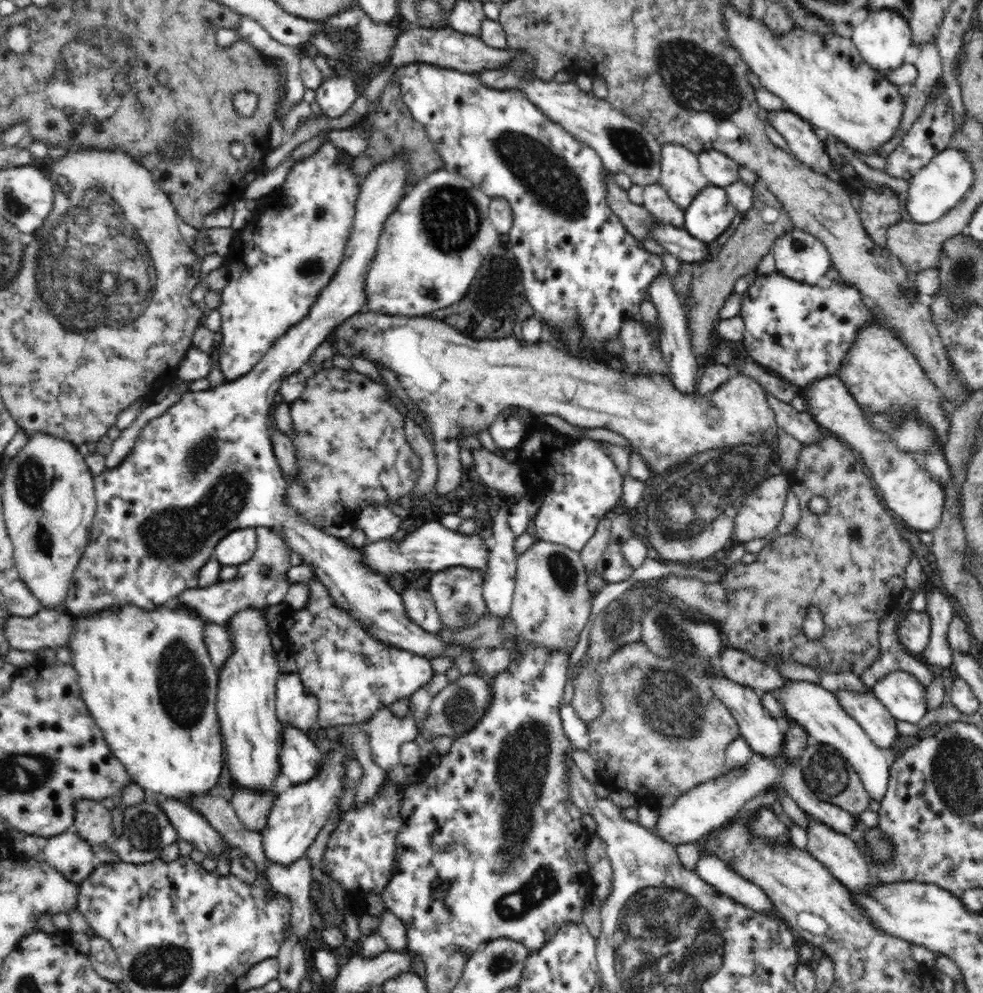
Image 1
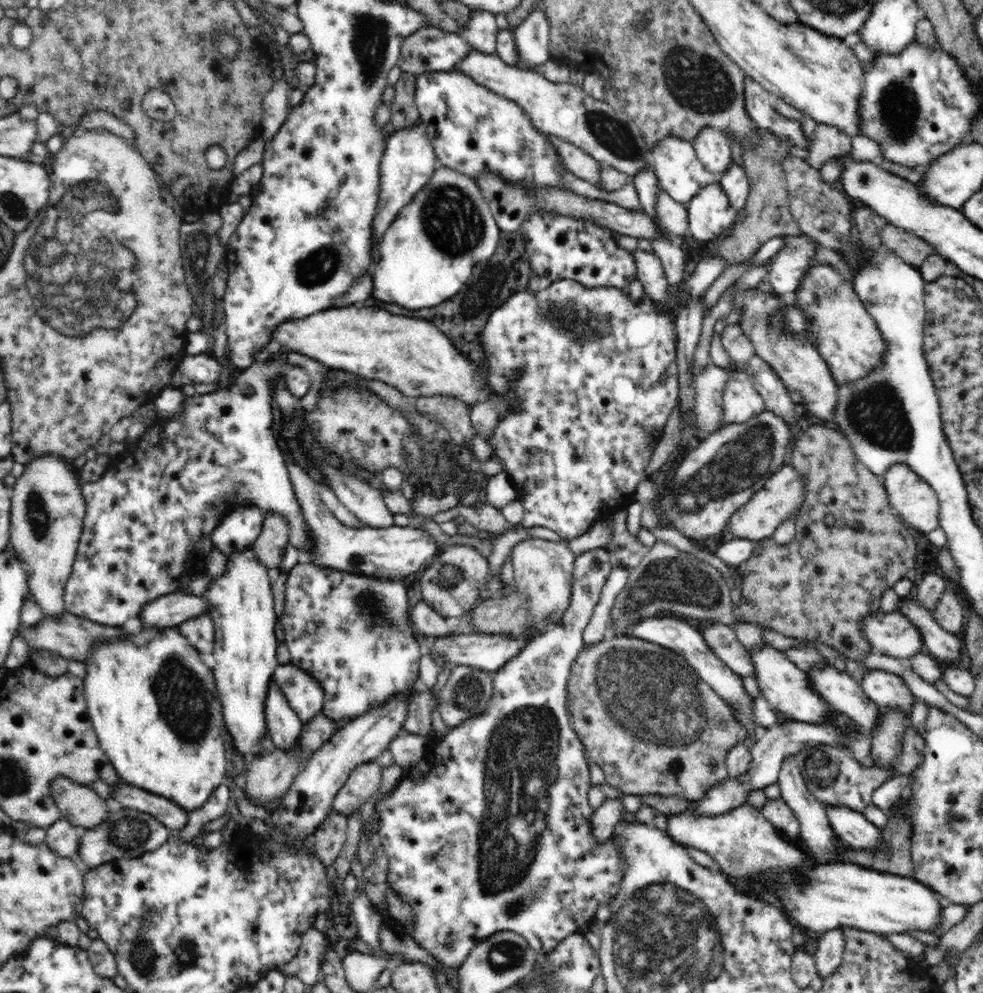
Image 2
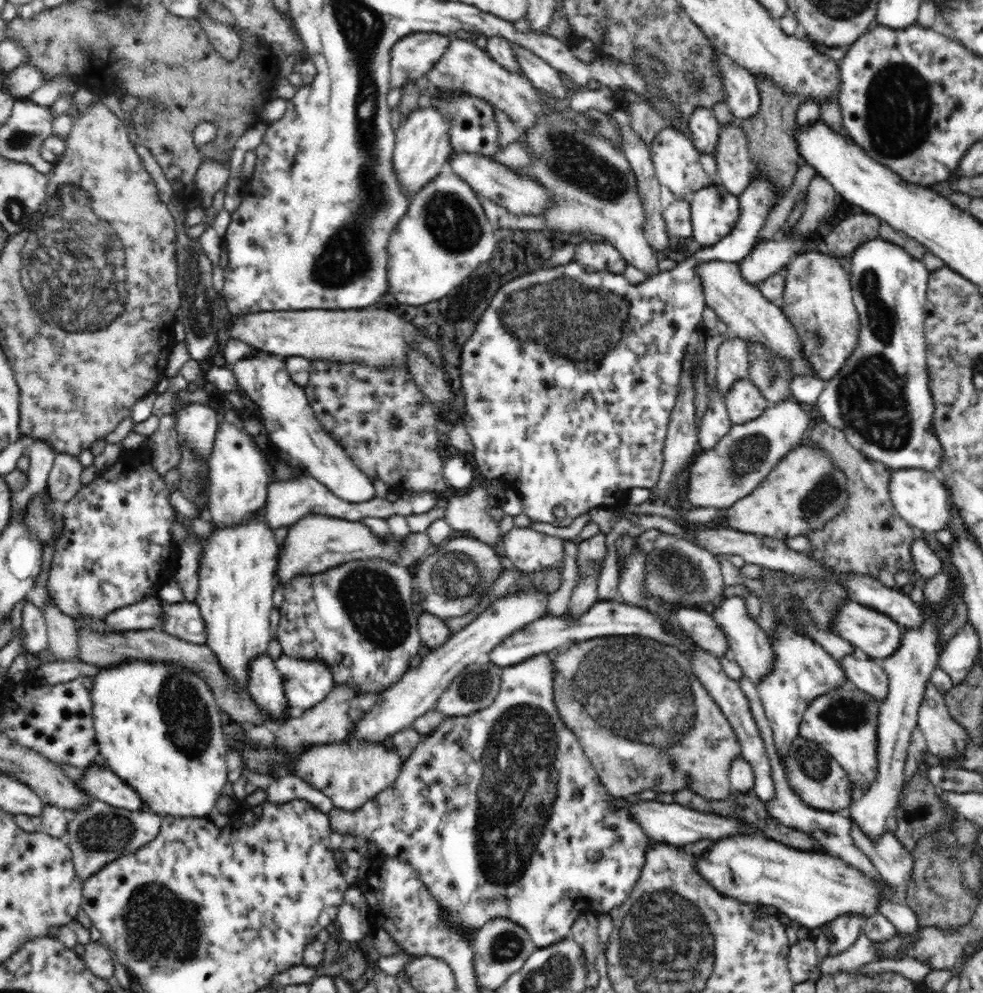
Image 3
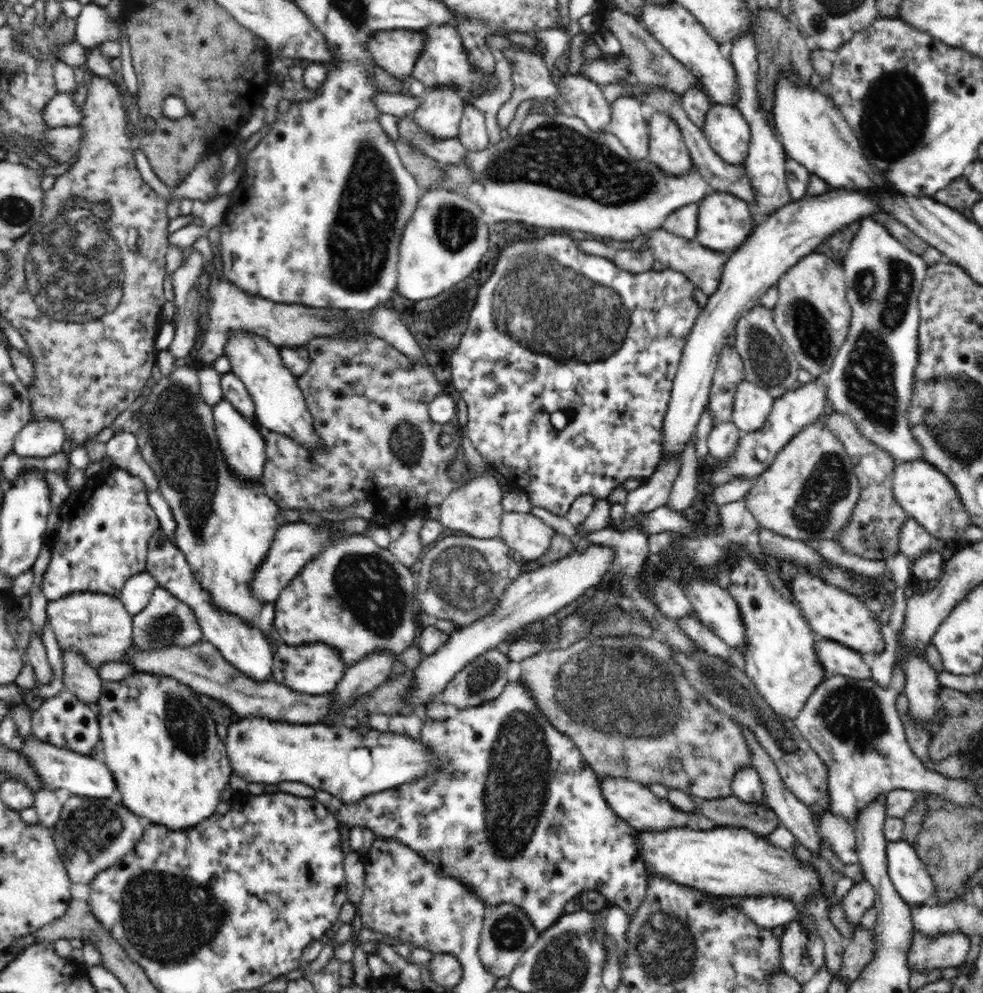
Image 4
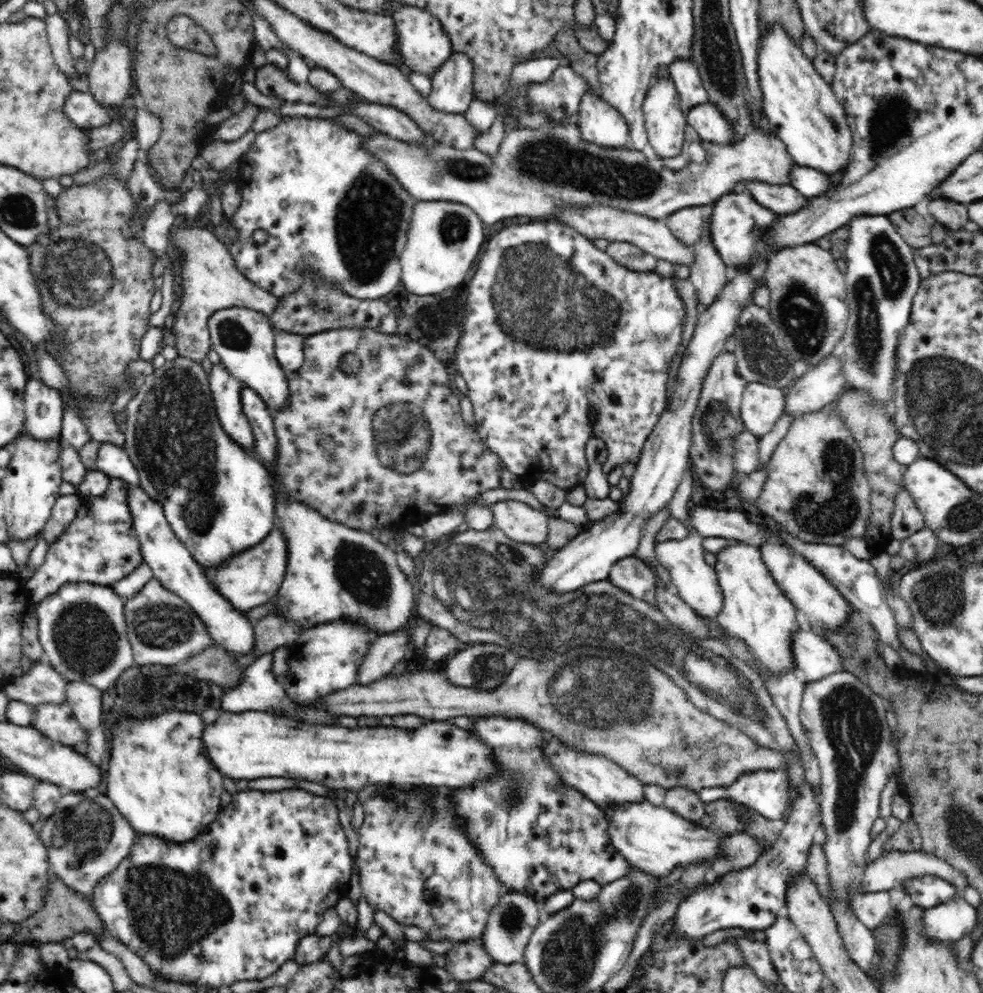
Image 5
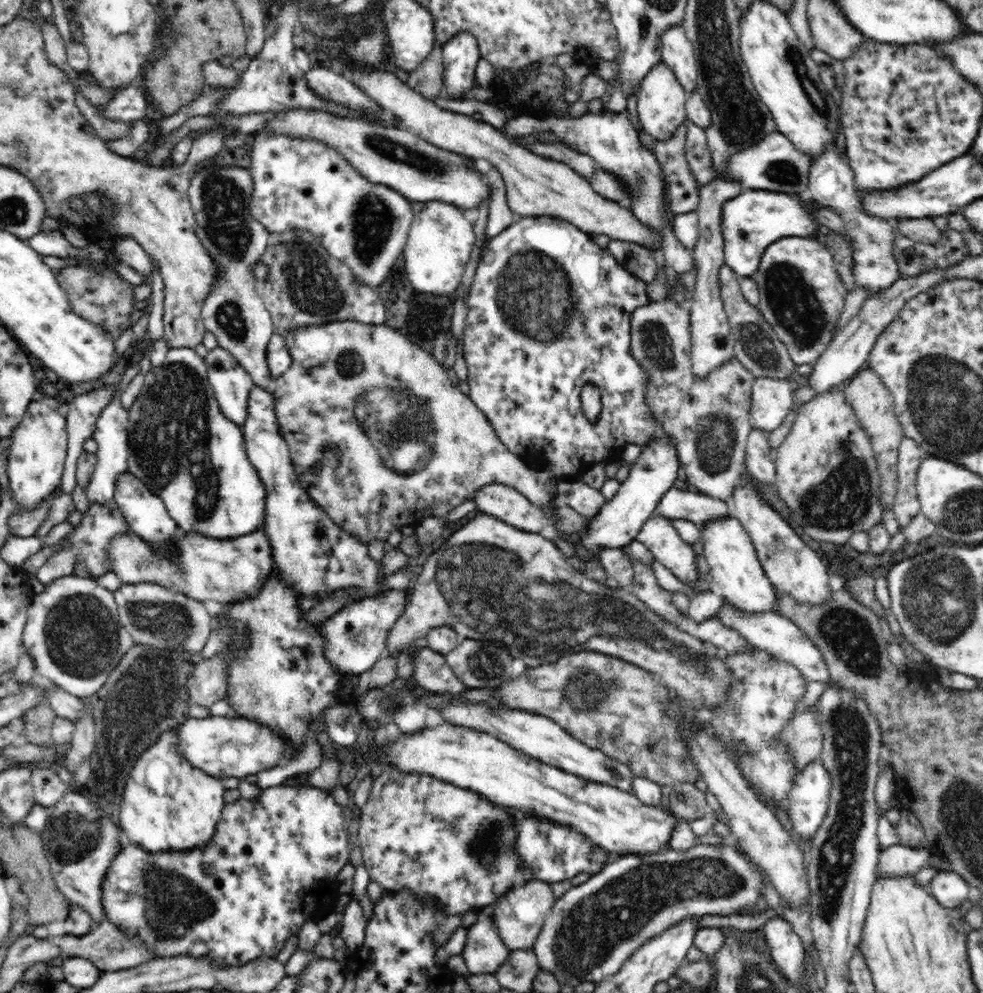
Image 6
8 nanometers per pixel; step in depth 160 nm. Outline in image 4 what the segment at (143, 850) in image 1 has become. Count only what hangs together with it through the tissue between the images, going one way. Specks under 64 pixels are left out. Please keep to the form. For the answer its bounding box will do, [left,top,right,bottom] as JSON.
[51,795,148,885]

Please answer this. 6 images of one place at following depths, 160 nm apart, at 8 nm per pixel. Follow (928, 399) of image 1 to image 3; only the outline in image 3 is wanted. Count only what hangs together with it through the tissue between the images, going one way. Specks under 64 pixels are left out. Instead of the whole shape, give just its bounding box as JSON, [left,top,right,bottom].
[780,250,860,381]

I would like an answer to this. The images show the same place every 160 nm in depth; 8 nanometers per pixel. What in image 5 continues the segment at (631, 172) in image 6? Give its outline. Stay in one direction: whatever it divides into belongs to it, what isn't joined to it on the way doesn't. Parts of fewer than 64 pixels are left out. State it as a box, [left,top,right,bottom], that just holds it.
[580,91,632,147]

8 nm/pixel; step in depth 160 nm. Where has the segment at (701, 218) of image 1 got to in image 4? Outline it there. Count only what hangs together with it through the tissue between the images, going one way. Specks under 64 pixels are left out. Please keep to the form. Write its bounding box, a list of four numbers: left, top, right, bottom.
[696,192,756,253]

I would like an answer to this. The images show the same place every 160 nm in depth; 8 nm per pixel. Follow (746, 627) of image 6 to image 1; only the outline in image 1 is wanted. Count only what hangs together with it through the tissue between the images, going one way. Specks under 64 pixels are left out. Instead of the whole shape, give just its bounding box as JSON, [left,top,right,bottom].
[872,670,926,724]

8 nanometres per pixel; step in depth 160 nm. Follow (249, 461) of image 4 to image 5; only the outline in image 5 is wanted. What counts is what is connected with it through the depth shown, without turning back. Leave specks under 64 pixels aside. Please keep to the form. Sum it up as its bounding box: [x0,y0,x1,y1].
[208,363,255,453]

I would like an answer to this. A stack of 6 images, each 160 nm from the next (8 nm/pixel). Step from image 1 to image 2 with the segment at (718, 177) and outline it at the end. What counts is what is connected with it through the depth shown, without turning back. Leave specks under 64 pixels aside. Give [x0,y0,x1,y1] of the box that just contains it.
[692,126,733,177]

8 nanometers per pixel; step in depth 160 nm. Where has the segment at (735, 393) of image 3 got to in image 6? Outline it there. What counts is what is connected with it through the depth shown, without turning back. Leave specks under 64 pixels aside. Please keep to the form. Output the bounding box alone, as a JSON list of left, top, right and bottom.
[749,378,792,432]

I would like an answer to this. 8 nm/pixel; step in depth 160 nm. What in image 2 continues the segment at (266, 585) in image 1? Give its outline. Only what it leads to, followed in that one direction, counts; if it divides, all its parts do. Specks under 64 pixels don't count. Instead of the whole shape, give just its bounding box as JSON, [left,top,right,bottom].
[138,513,290,629]

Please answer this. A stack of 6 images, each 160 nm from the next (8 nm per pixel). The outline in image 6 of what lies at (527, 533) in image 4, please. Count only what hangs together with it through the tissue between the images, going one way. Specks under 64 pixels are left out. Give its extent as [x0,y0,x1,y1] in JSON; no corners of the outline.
[472,484,552,534]

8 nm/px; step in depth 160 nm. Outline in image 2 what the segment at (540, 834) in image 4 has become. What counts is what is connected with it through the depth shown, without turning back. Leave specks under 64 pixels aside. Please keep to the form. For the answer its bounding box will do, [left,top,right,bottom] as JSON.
[374,548,626,971]

